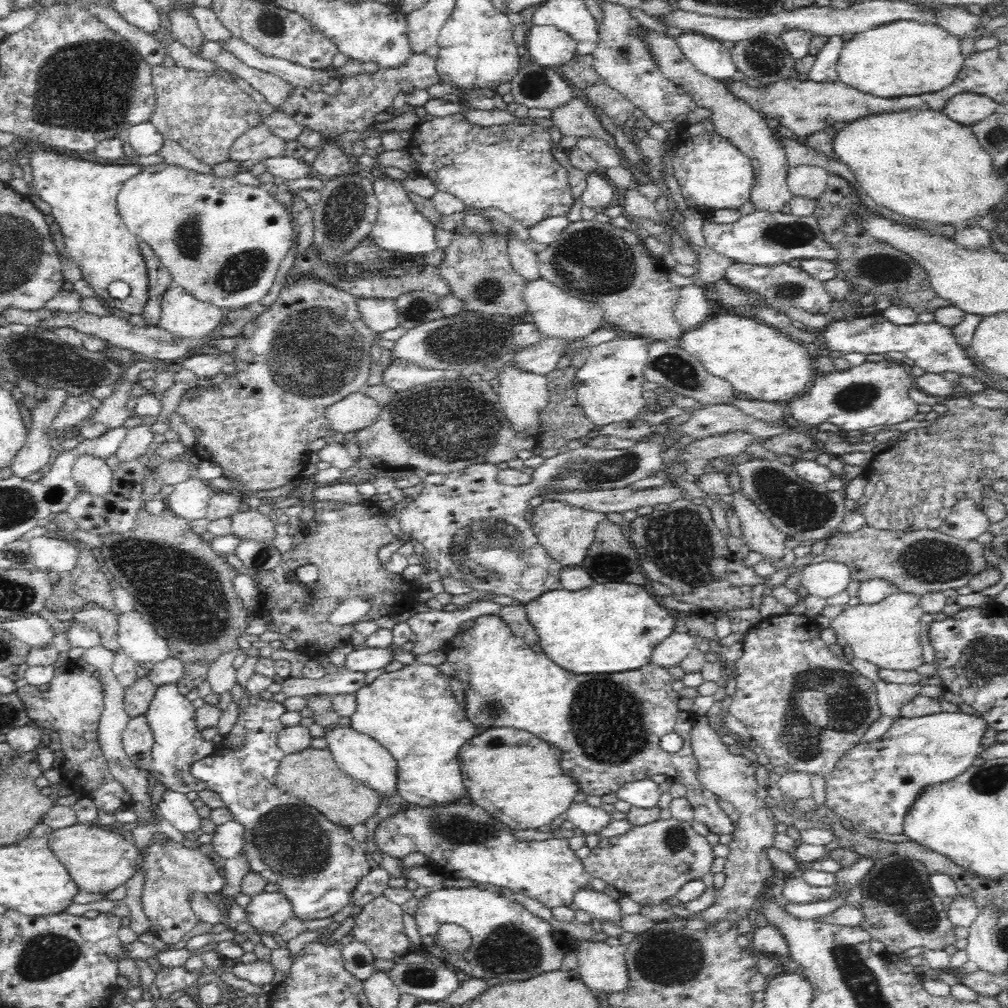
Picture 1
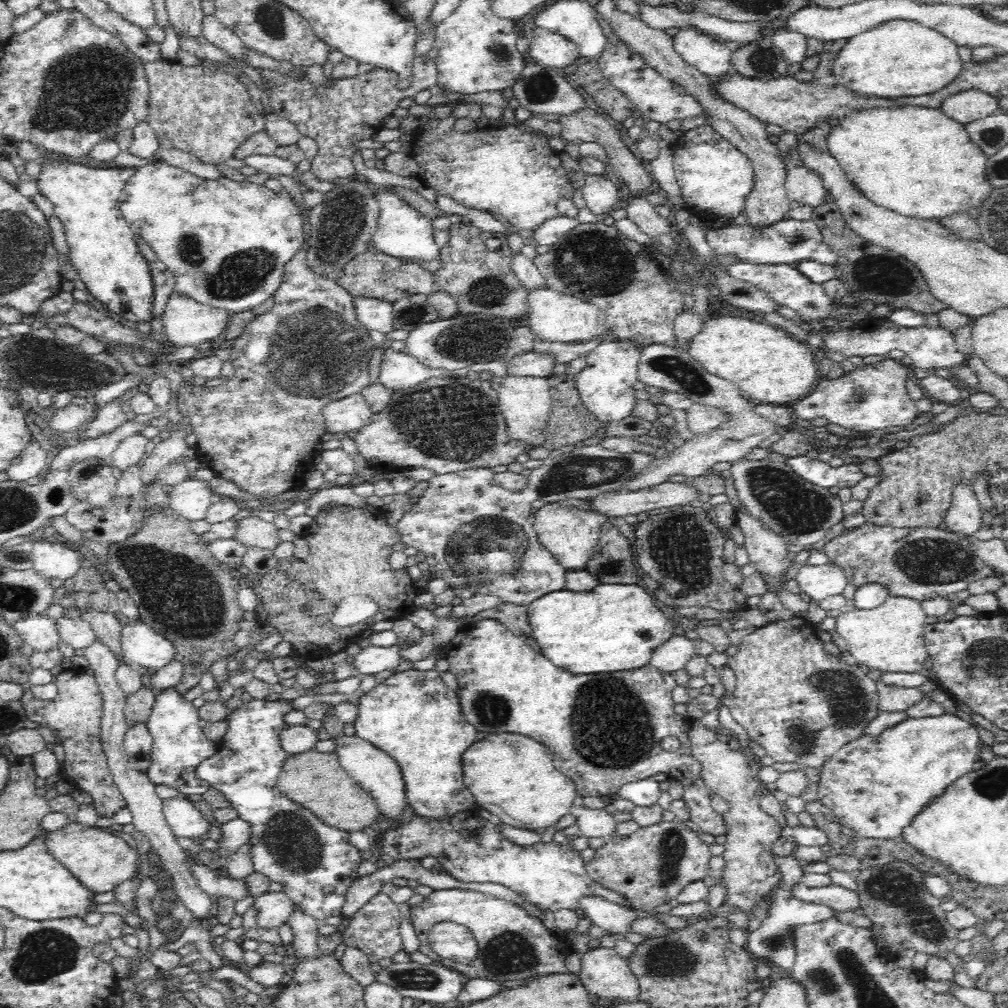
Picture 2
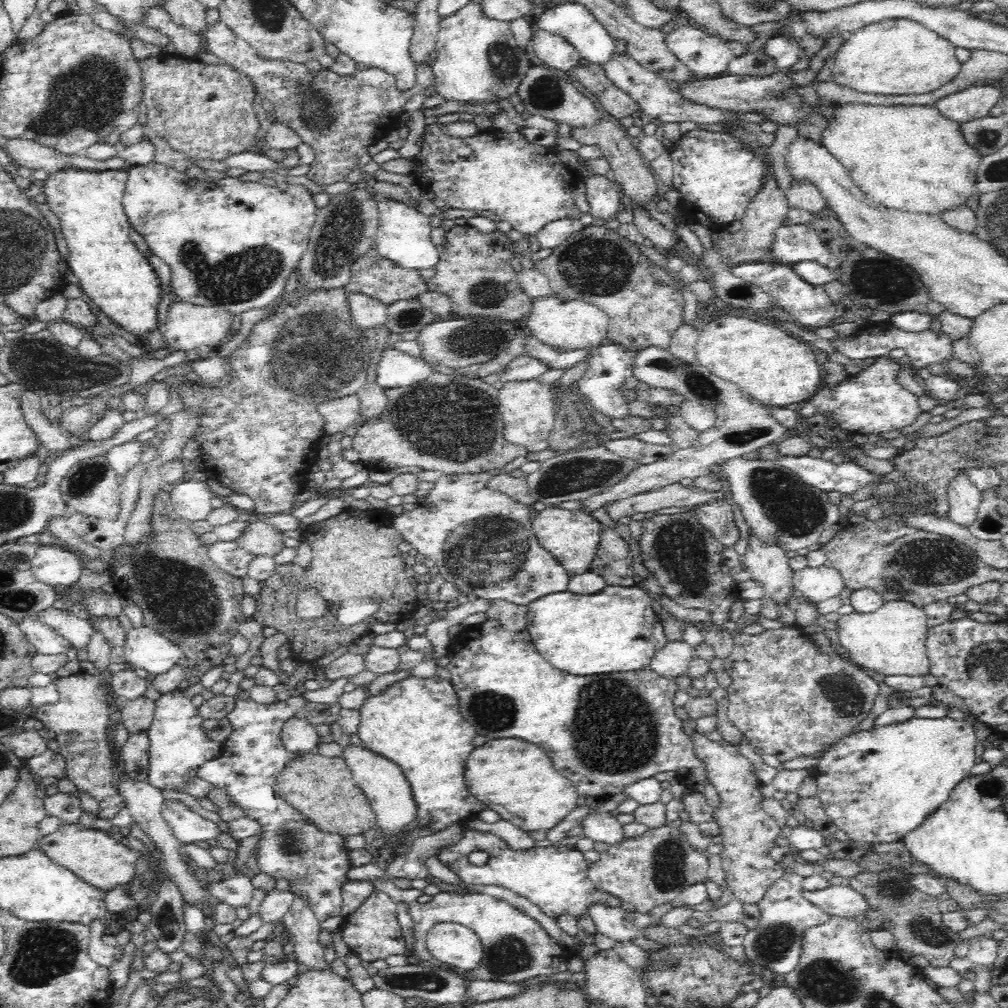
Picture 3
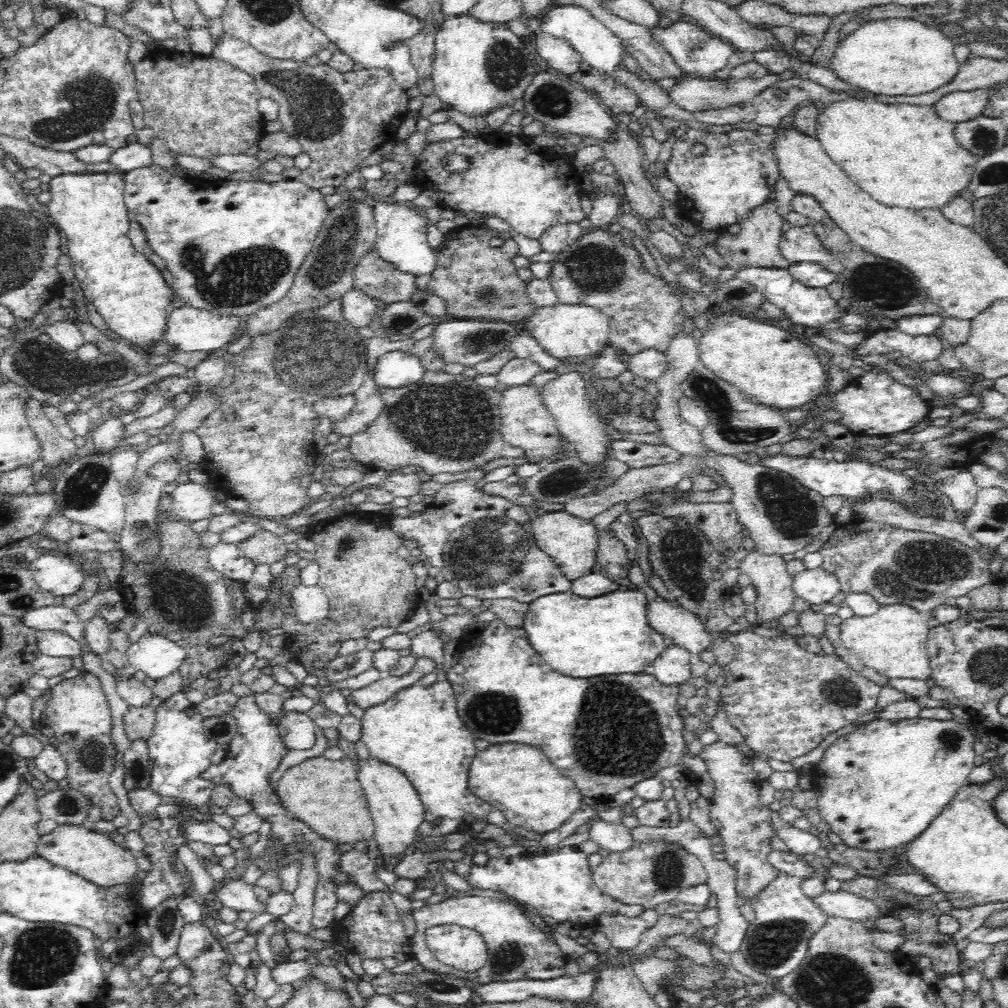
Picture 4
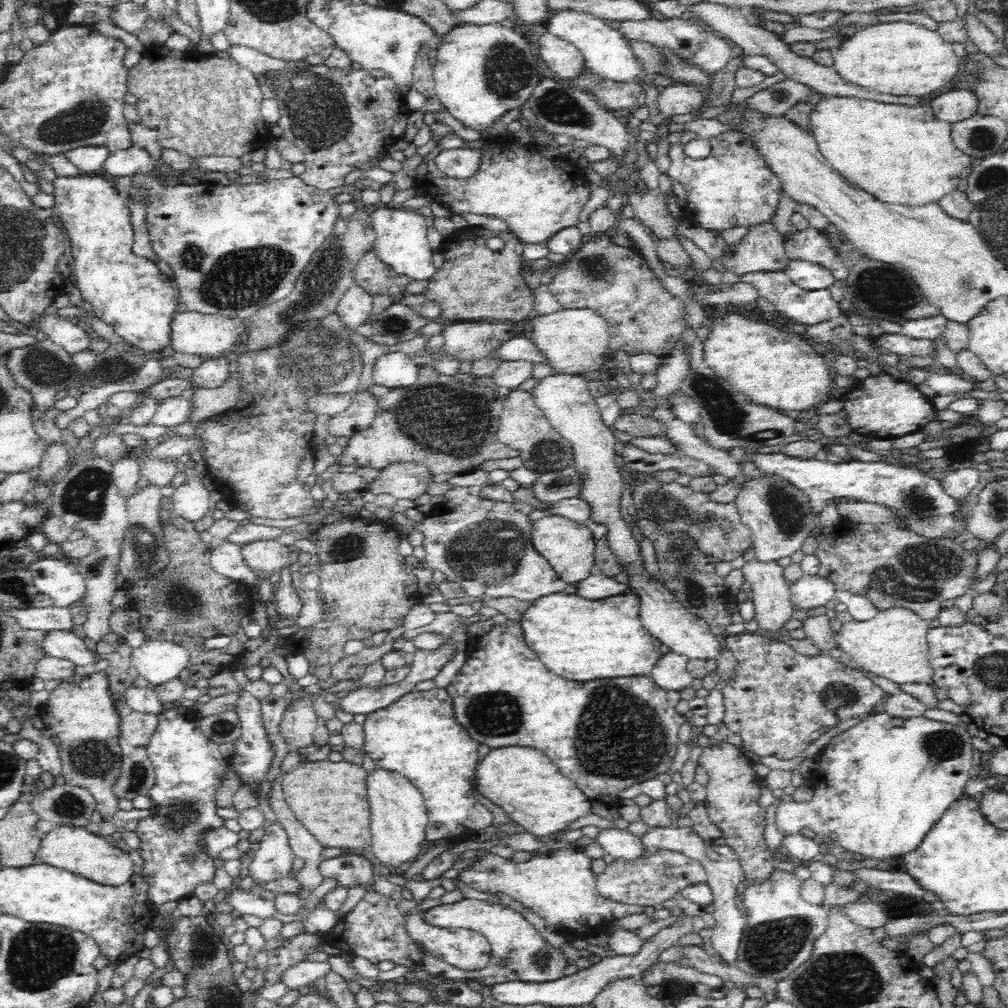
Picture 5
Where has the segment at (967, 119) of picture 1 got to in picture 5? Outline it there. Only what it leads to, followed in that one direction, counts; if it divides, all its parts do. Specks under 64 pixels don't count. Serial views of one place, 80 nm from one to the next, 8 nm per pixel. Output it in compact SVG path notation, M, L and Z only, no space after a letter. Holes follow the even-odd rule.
M969 89L943 91L931 100L930 105L938 120L949 123L966 120L979 110L977 98Z

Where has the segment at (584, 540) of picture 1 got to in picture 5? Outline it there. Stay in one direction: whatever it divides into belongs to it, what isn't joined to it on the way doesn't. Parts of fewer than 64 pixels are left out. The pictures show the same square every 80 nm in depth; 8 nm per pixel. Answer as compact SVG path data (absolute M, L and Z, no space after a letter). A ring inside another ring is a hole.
M563 516L544 517L530 523L526 523L531 533L533 547L536 552L548 561L549 566L566 584L578 584L584 578L592 574L595 566L595 539L592 532L578 522L574 522Z

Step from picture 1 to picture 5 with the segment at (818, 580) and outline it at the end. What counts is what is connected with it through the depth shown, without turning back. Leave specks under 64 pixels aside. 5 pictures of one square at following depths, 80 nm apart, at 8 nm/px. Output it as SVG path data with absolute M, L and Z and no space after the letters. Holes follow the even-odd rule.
M803 574L800 580L789 586L790 602L796 610L810 610L824 606L834 599L835 586L818 575Z

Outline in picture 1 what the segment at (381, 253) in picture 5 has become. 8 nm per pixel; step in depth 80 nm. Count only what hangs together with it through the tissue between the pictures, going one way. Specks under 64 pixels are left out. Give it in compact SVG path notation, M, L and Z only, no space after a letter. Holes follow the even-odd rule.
M381 176L380 178L374 178L373 190L379 201L379 212L377 222L369 236L376 245L382 250L397 253L398 256L421 258L426 254L432 254L438 248L435 238L436 226L432 225L417 211L402 182Z

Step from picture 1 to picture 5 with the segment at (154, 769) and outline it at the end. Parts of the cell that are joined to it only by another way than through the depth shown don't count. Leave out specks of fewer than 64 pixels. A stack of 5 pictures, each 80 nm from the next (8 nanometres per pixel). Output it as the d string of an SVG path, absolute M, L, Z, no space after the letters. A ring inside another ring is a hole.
M176 708L170 711L167 711L164 715L161 715L159 718L158 726L156 727L156 732L152 735L148 746L145 748L147 750L148 756L150 757L151 764L155 769L155 786L149 792L149 799L152 801L153 808L156 810L154 814L152 814L152 818L137 820L138 827L135 829L136 834L138 834L138 838L140 838L140 846L138 846L138 854L141 856L141 860L144 860L144 864L142 864L142 876L144 880L148 882L148 897L150 897L150 901L154 903L156 906L160 906L165 902L170 902L170 900L180 901L182 899L186 899L188 897L192 897L194 894L194 890L198 888L198 886L202 886L202 884L212 884L214 883L214 878L216 878L216 865L214 859L211 857L208 852L206 852L206 848L208 848L208 843L206 842L206 832L210 832L210 830L218 830L218 828L224 827L224 818L222 816L218 816L218 803L216 803L216 792L221 789L223 781L229 774L228 772L228 758L224 757L222 753L220 753L220 745L211 741L210 738L206 737L202 730L199 727L199 721L201 720L200 716L191 710L190 708Z

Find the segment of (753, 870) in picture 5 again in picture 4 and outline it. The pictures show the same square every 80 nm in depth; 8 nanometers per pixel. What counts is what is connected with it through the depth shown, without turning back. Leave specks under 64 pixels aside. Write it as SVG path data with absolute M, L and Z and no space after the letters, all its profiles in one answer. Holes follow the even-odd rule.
M720 740L703 746L698 758L706 764L707 773L714 783L714 794L709 799L709 815L724 844L721 857L736 867L737 894L748 901L780 873L768 860L773 850L770 839L776 831L772 825L770 809L762 806L759 801L762 781L759 780L758 773L754 772L750 757Z

